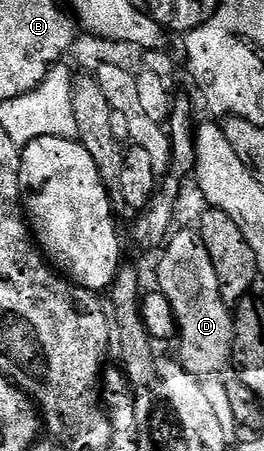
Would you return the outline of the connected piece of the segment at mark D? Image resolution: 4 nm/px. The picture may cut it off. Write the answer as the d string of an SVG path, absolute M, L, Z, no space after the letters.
M199 231L180 232L174 236L167 241L168 249L156 268L156 280L160 283L157 284L158 291L166 297L174 310L180 340L180 365L190 375L205 378L229 367L232 358L233 309L218 290L214 262L210 262L210 254L206 254L206 246Z

